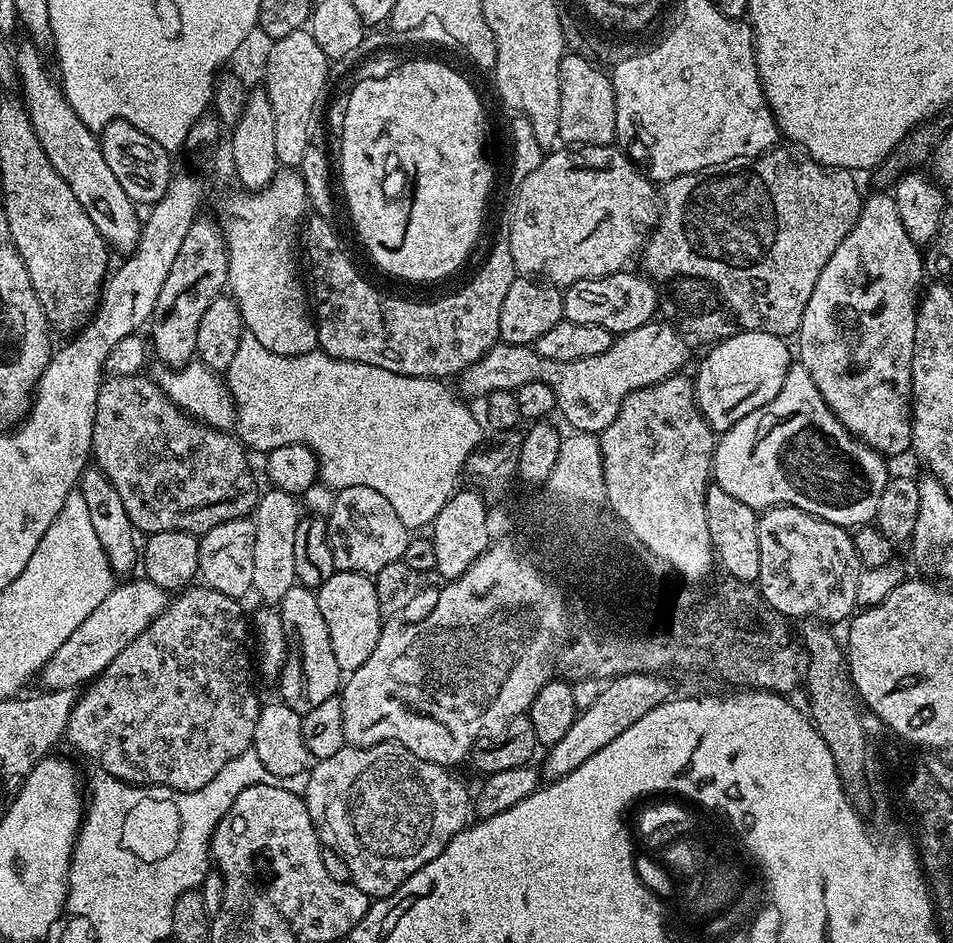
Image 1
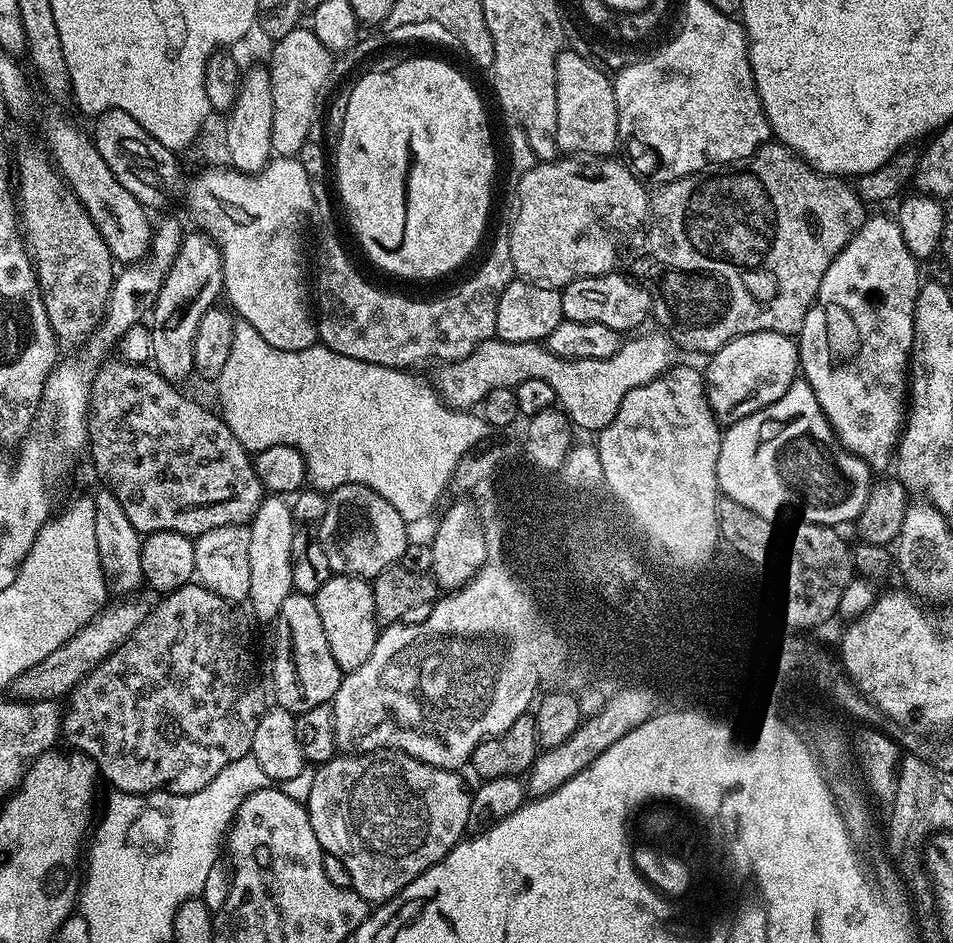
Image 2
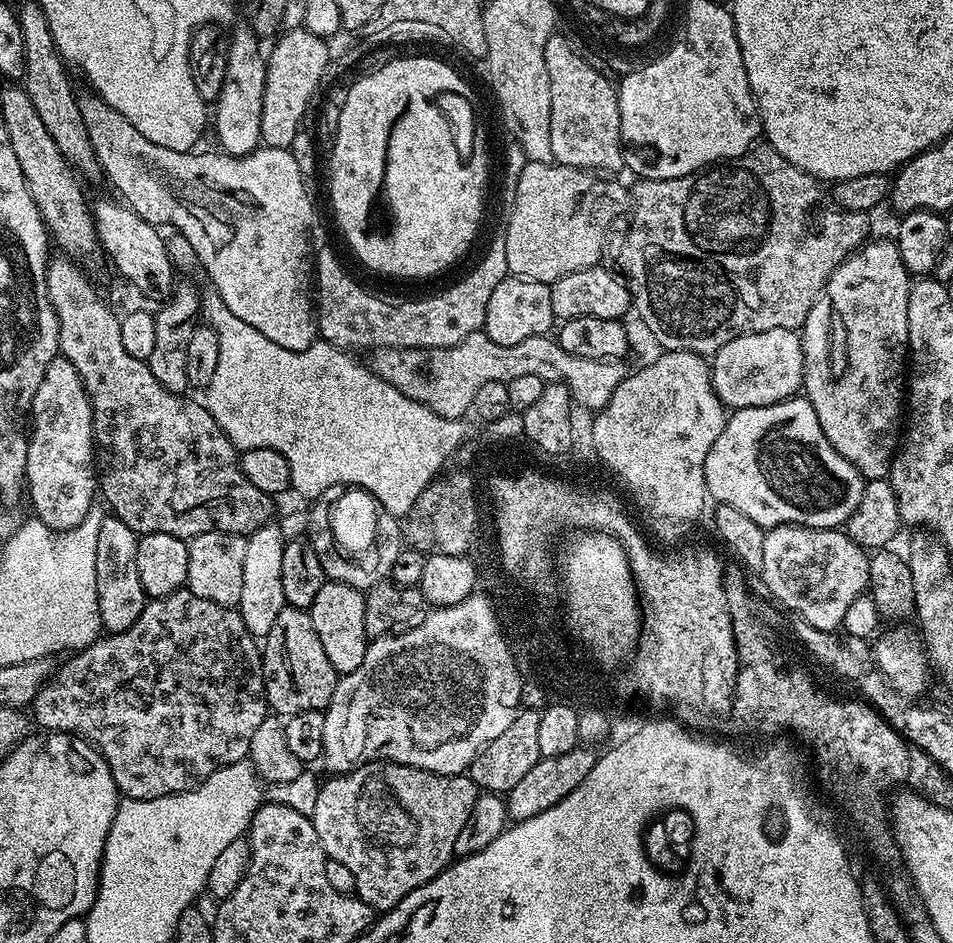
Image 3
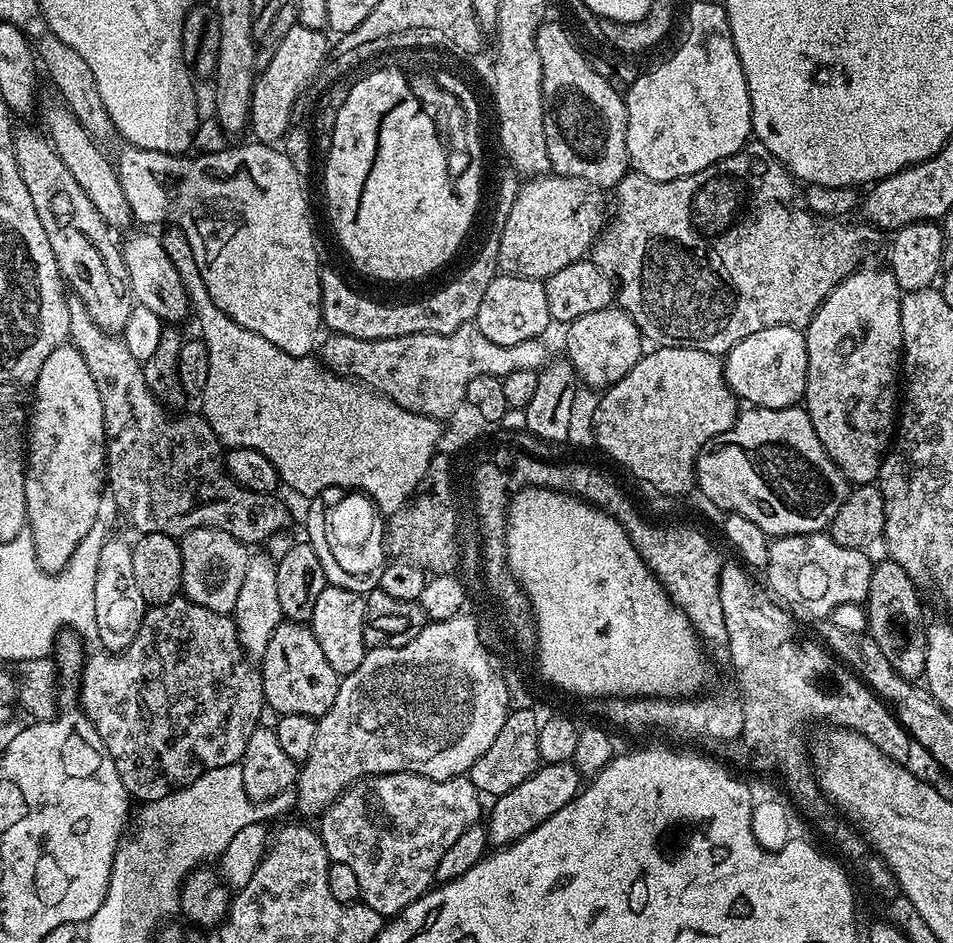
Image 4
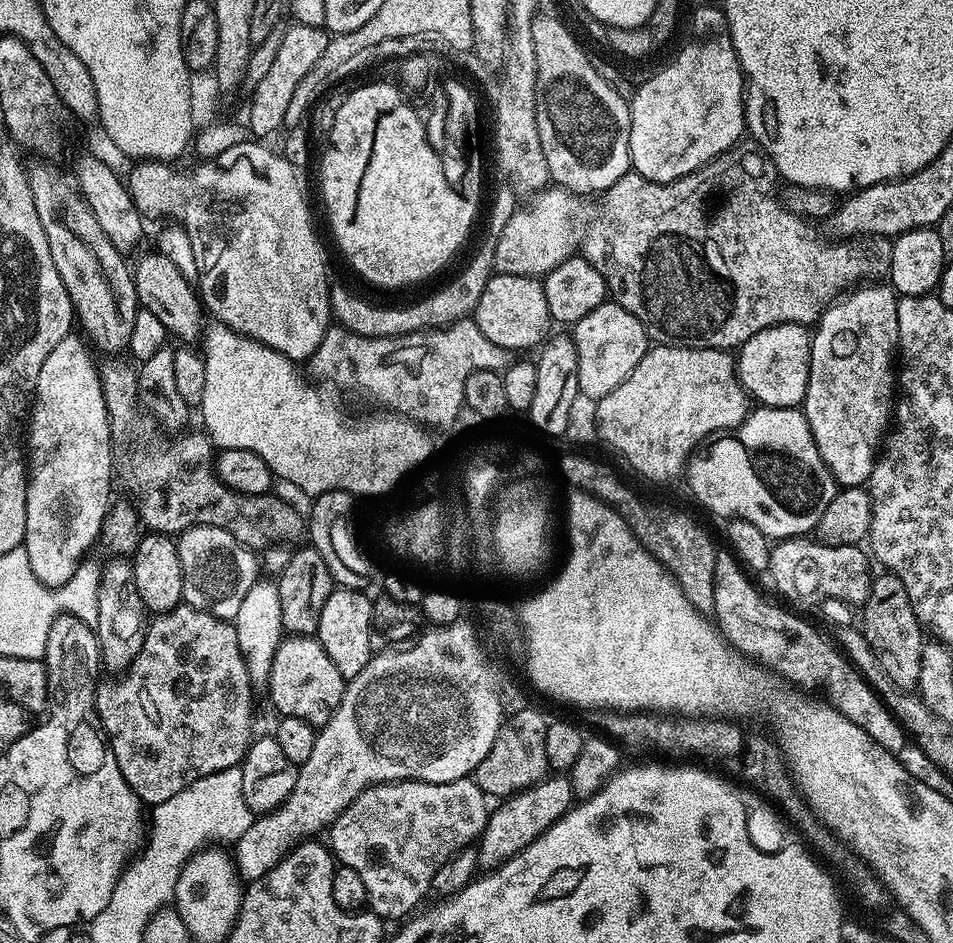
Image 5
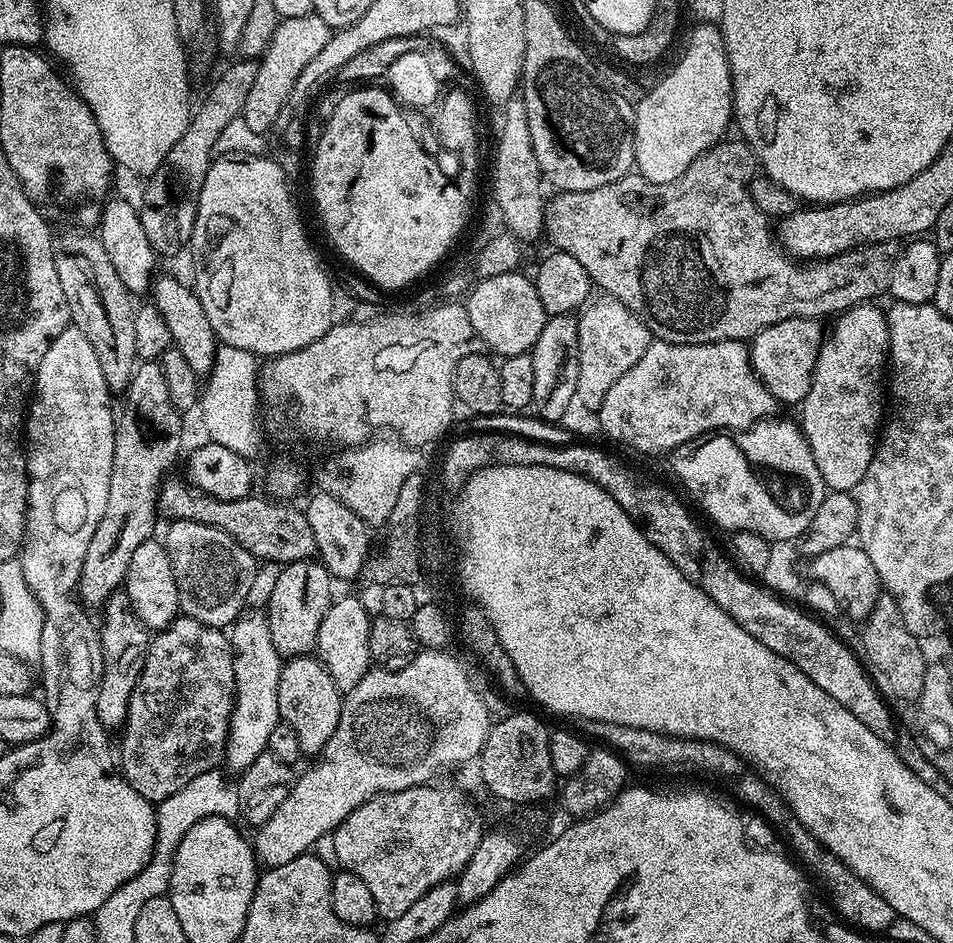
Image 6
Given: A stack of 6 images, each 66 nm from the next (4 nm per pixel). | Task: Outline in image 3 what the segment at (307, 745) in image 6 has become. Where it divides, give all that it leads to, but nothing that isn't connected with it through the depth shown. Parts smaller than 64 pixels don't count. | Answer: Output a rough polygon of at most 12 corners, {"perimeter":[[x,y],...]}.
{"perimeter":[[285,606],[262,640],[264,697],[323,710],[338,674],[311,611]]}

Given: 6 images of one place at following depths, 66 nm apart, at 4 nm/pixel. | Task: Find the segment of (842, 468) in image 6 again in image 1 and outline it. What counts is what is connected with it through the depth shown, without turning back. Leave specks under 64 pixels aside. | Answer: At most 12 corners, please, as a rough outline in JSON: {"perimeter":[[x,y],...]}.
{"perimeter":[[863,201],[799,363],[860,443],[912,446],[922,252]]}

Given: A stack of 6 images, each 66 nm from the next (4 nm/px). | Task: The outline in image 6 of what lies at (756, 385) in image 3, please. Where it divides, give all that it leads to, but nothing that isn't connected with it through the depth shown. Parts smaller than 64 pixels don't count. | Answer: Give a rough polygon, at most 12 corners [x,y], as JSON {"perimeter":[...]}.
{"perimeter":[[790,318],[753,336],[752,371],[799,405],[825,329]]}

